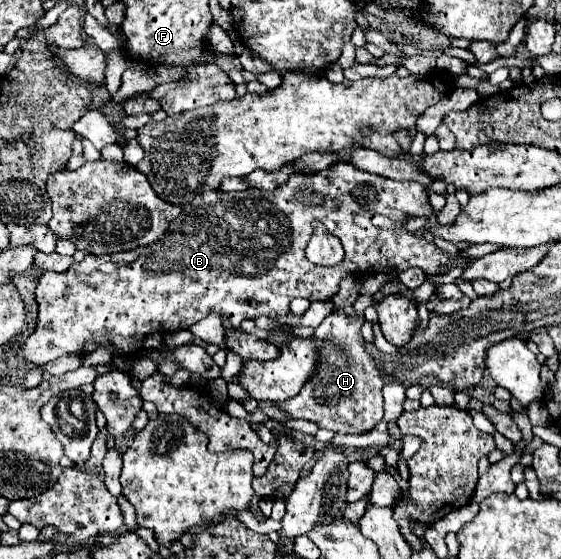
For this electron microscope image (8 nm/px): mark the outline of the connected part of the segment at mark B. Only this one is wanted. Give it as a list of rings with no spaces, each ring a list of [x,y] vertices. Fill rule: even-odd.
[[[335,163],[335,165],[329,165],[327,169],[319,171],[319,173],[313,173],[313,175],[305,175],[305,173],[293,173],[287,183],[283,183],[281,187],[277,187],[275,191],[257,191],[257,189],[245,189],[245,191],[235,191],[235,193],[225,193],[225,191],[207,191],[207,193],[201,193],[197,195],[189,205],[185,205],[183,213],[169,225],[169,229],[165,231],[165,235],[155,241],[153,245],[147,245],[147,247],[137,247],[137,249],[131,249],[131,251],[121,251],[121,253],[113,253],[113,255],[87,255],[81,263],[73,263],[67,271],[63,273],[55,273],[55,271],[45,271],[41,277],[39,277],[39,283],[37,283],[37,289],[35,289],[35,299],[39,303],[39,317],[37,317],[37,325],[35,325],[35,331],[27,337],[27,341],[23,343],[21,347],[21,353],[25,357],[25,361],[33,361],[33,363],[49,363],[53,359],[59,359],[63,355],[87,355],[91,353],[95,347],[105,347],[107,351],[111,351],[112,355],[138,355],[143,351],[143,339],[149,335],[149,333],[175,333],[179,329],[189,329],[191,325],[199,323],[201,319],[205,319],[211,311],[225,317],[229,323],[231,323],[231,330],[233,331],[232,336],[228,337],[226,341],[226,347],[235,352],[239,353],[245,361],[249,359],[259,359],[259,361],[269,361],[273,357],[279,355],[279,347],[271,345],[271,343],[265,343],[255,335],[247,332],[237,332],[241,321],[245,319],[257,319],[261,315],[289,315],[289,301],[293,297],[307,297],[307,299],[331,299],[337,291],[339,291],[339,281],[347,275],[347,273],[353,273],[353,275],[361,275],[361,273],[371,273],[371,271],[385,271],[389,267],[397,267],[397,271],[405,271],[409,267],[419,267],[423,269],[425,273],[447,273],[451,267],[465,267],[467,265],[467,259],[463,259],[461,255],[457,255],[455,263],[449,261],[449,255],[445,251],[441,251],[439,247],[435,247],[433,243],[425,241],[425,239],[419,239],[415,237],[413,233],[407,233],[403,229],[407,217],[429,217],[433,211],[431,211],[431,205],[429,205],[429,197],[427,197],[427,187],[417,181],[393,181],[393,179],[385,179],[385,177],[379,177],[379,175],[371,175],[371,173],[363,173],[361,169],[349,165],[349,163]],[[315,221],[321,221],[325,225],[325,229],[329,233],[333,233],[335,237],[341,239],[343,247],[345,247],[345,259],[343,263],[339,265],[333,265],[333,267],[321,267],[321,265],[313,265],[307,261],[305,257],[305,247],[309,243],[309,237],[313,235],[313,223]]]

